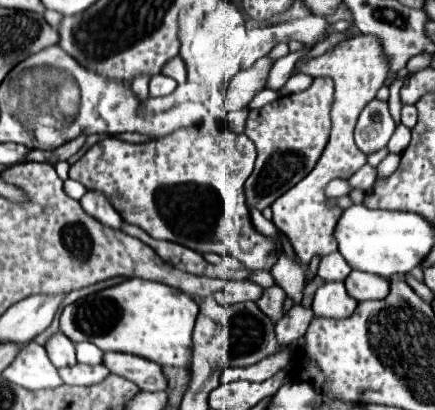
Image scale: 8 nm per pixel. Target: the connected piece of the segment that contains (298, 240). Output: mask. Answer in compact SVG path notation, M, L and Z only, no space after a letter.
M355 36L349 42L339 42L325 54L317 58L303 60L295 66L295 72L313 77L330 77L335 82L335 102L331 108L331 138L329 144L319 158L315 170L305 176L297 186L293 186L287 194L273 202L273 224L289 238L297 258L303 264L309 264L313 256L327 256L337 250L337 242L333 238L333 230L337 226L337 218L343 214L343 208L331 206L325 196L325 186L335 180L343 178L349 180L365 162L365 154L355 146L353 130L361 110L375 98L377 90L383 86L385 78L389 76L387 60L381 54L379 40L375 36Z

